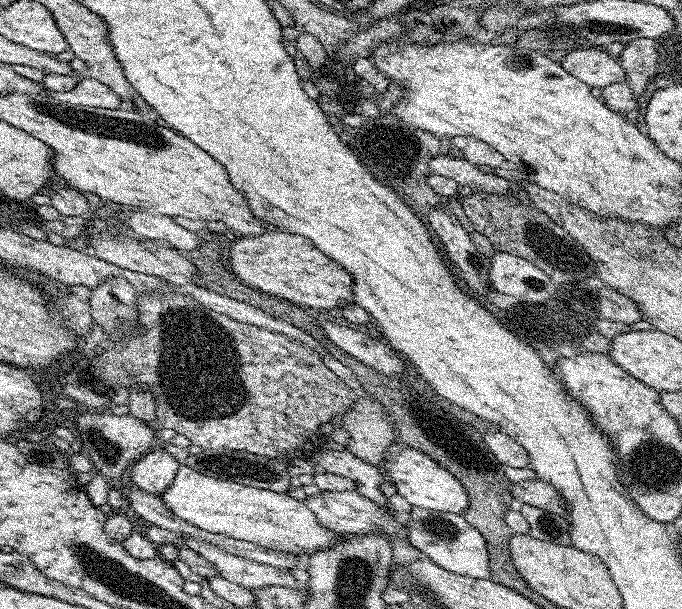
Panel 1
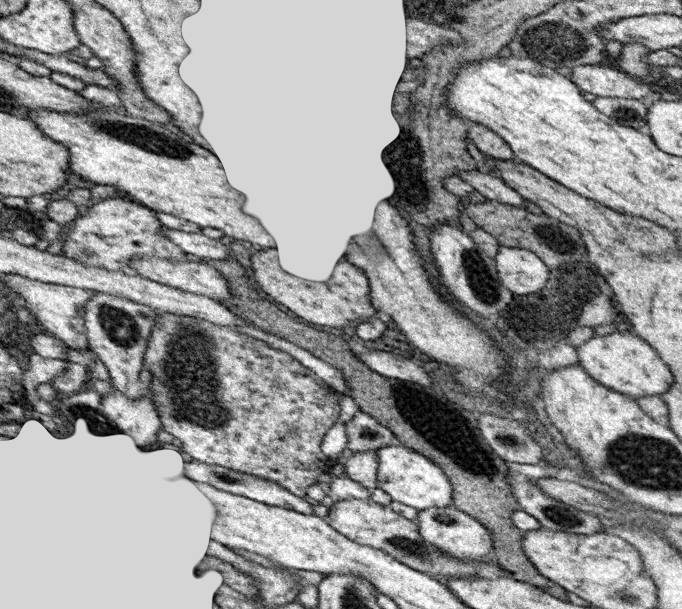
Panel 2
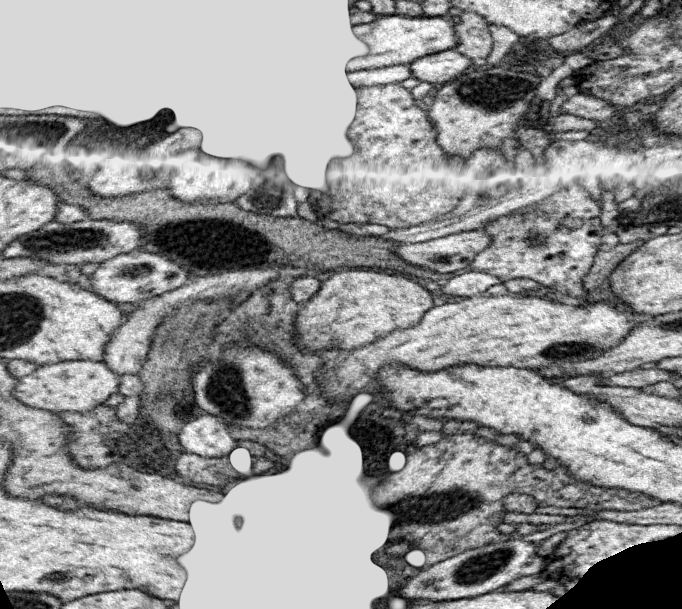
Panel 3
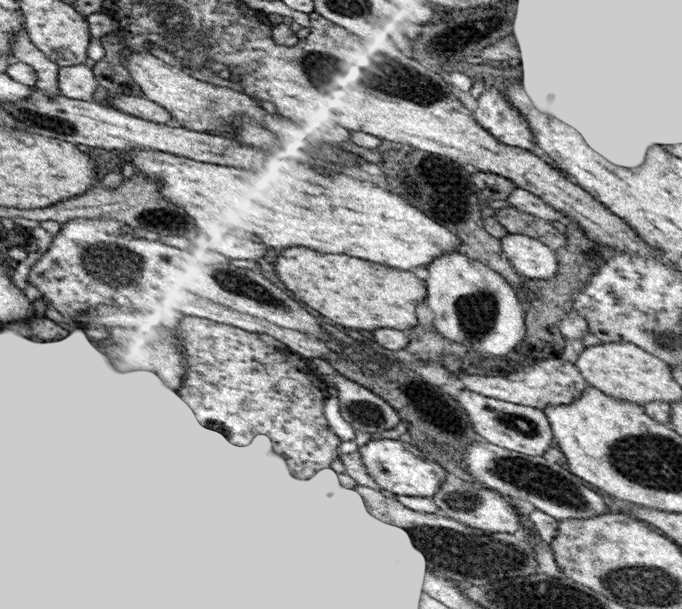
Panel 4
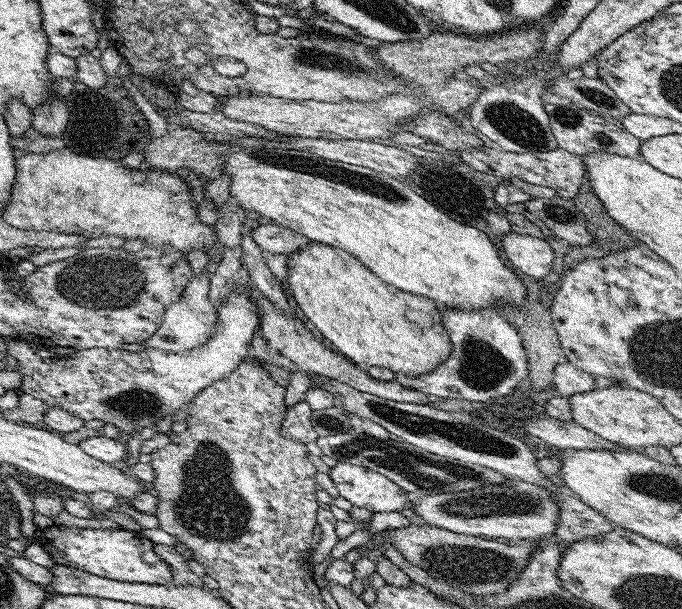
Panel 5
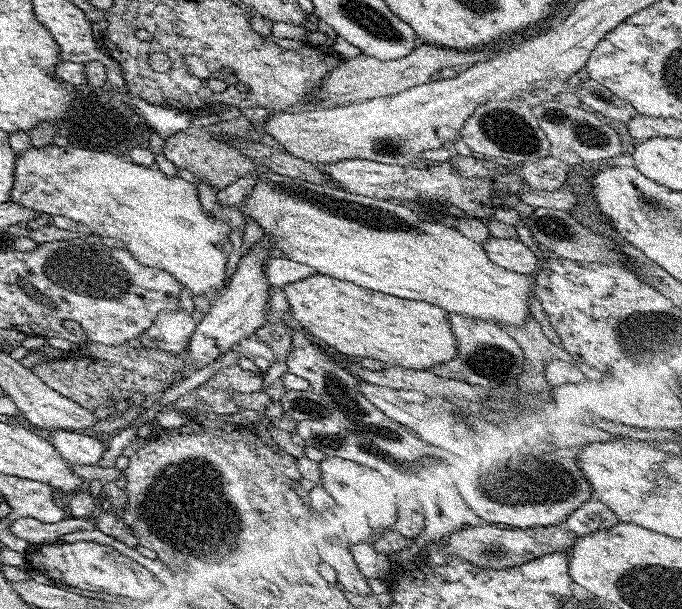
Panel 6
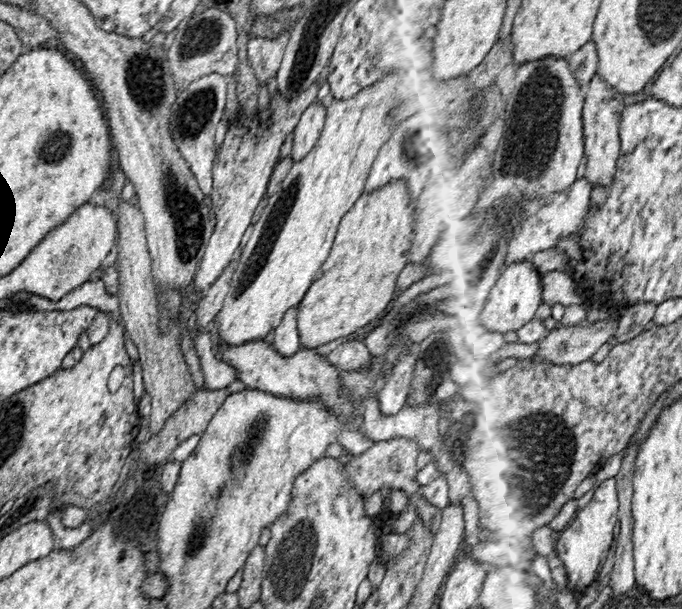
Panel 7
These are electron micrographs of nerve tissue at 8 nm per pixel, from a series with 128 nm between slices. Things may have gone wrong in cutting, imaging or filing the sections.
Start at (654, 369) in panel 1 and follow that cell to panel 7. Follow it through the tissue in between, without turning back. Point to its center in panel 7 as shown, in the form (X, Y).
(470, 25)

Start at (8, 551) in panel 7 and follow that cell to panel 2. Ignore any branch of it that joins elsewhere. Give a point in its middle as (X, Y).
(45, 25)

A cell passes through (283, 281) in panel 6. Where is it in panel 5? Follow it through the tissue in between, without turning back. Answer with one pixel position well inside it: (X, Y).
(274, 239)

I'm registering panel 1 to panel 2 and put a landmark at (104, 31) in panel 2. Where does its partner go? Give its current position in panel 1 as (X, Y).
(98, 32)

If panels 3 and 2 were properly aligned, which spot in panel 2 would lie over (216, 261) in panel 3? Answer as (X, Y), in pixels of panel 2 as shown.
(442, 406)

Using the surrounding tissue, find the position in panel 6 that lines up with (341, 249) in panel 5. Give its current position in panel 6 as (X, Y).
(328, 272)

